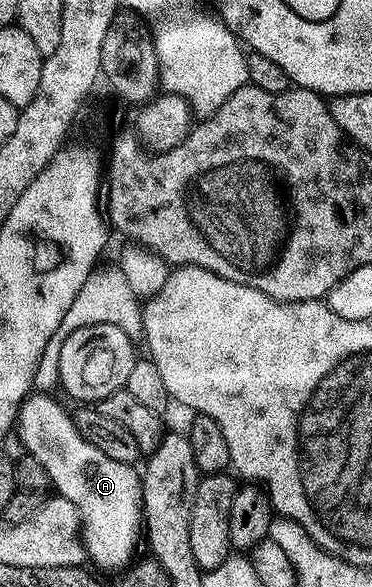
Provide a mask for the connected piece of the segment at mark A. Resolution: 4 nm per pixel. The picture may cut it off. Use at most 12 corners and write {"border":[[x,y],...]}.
{"border":[[53,396],[17,413],[24,453],[75,504],[91,562],[120,571],[143,530],[141,474],[87,444]]}

